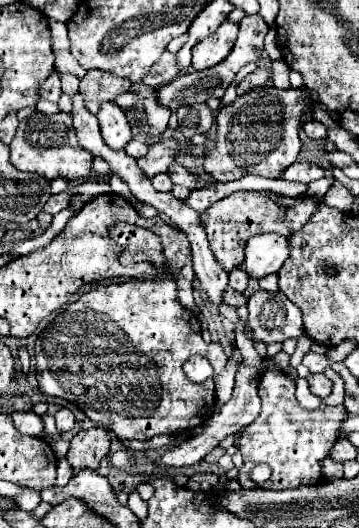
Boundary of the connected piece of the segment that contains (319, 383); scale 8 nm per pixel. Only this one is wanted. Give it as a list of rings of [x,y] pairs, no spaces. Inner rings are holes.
[[[309,374],[307,376],[307,382],[309,382],[309,388],[315,396],[319,398],[325,398],[331,394],[331,380],[325,376],[325,374]]]

